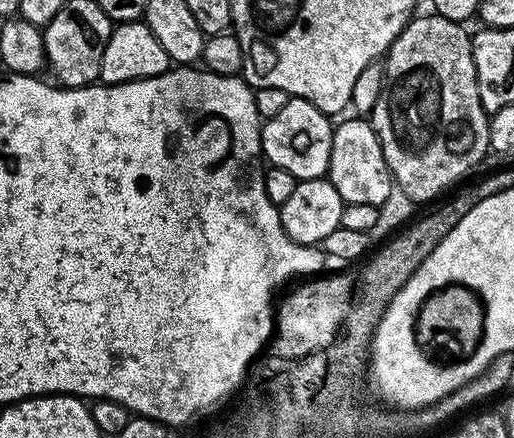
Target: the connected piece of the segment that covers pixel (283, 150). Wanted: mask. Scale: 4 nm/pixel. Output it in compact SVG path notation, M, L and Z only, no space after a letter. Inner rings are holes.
M293 96L285 99L285 104L263 121L260 130L260 150L263 159L273 168L290 170L297 182L318 180L327 177L330 166L330 146L332 145L333 121L318 106Z

